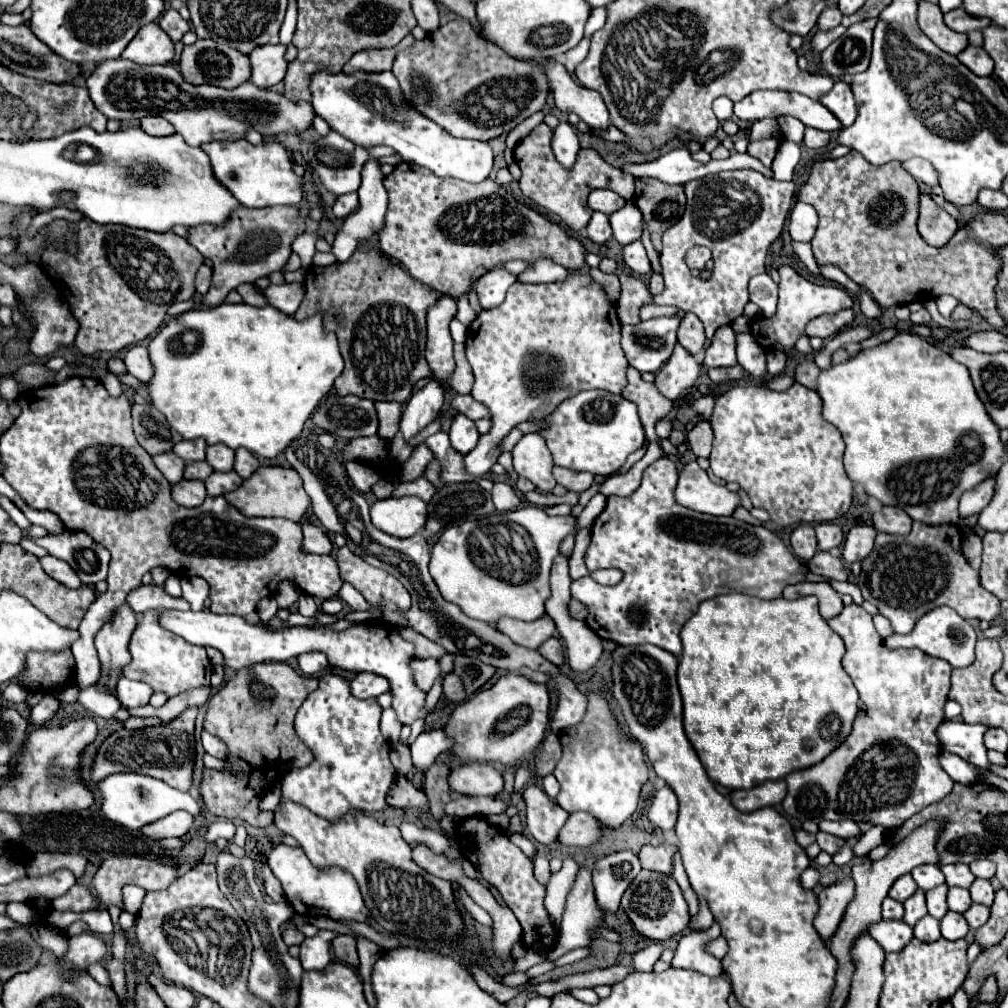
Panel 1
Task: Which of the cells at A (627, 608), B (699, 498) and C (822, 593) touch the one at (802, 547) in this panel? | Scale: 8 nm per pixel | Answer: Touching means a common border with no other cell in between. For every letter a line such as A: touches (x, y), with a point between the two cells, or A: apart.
A: touches (796, 556)
B: apart
C: apart

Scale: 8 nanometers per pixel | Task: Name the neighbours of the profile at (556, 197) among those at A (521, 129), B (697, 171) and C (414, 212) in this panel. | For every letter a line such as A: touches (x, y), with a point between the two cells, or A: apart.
A: touches (527, 135)
B: touches (628, 173)
C: touches (564, 226)

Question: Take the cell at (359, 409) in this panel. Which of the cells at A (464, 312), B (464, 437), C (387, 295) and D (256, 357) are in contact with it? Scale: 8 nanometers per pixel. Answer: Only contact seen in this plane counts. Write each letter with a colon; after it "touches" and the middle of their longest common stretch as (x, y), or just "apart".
A: apart
B: apart
C: touches (352, 394)
D: touches (318, 403)

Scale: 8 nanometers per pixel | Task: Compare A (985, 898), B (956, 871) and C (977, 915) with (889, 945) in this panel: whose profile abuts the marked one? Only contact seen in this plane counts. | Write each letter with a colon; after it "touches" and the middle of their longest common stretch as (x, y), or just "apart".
A: apart
B: apart
C: apart

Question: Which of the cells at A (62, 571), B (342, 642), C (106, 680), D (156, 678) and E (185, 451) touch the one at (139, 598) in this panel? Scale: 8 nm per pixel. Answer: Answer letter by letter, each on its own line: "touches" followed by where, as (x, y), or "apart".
A: apart
B: touches (174, 609)
C: touches (131, 609)
D: touches (147, 611)
E: apart

